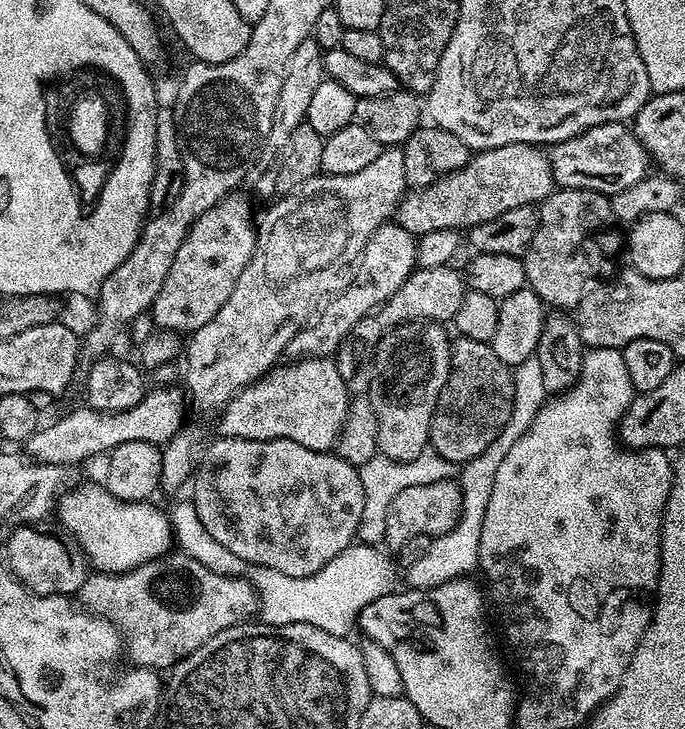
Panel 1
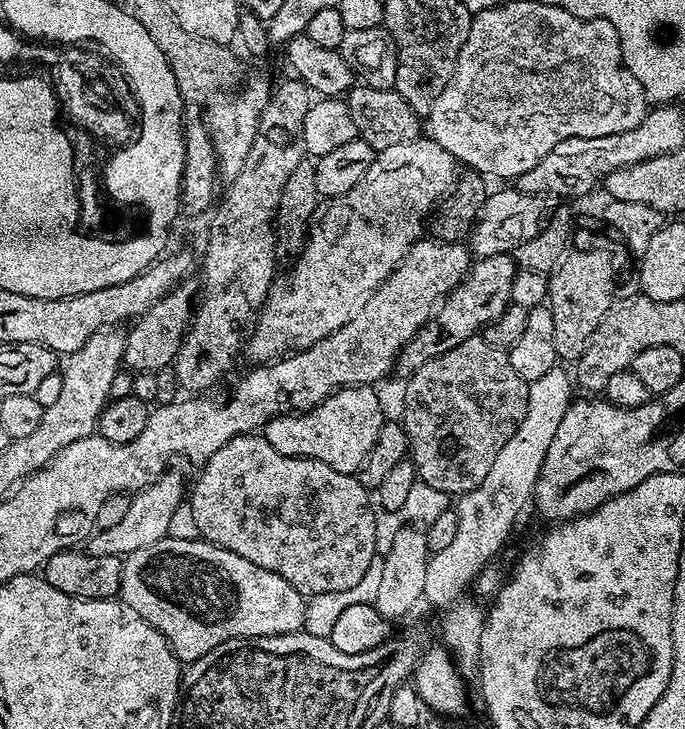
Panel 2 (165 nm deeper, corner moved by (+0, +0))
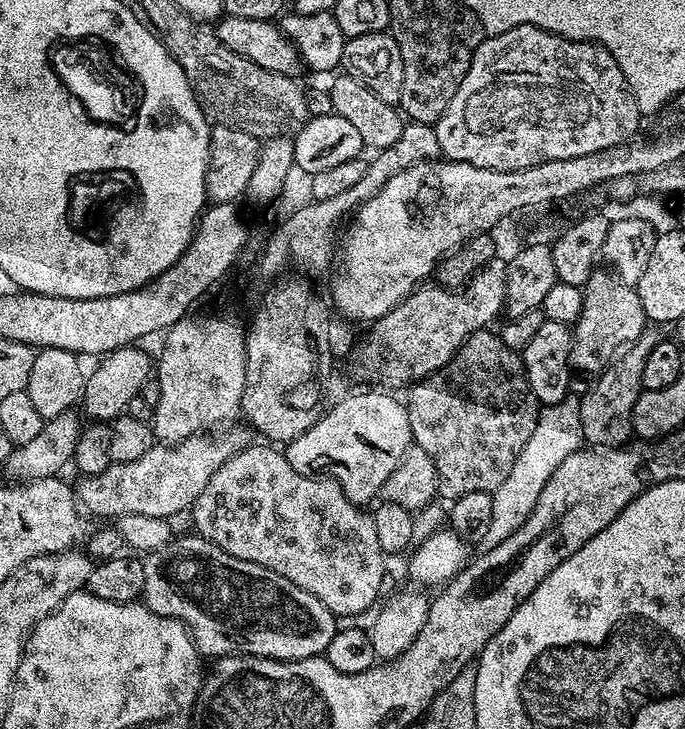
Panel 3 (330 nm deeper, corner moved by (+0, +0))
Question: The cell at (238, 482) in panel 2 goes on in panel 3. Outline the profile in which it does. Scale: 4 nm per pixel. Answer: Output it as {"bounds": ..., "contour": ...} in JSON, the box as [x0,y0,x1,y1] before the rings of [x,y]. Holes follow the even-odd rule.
{"bounds":[190,442,386,618],"contour":[[[253,442],[240,452],[233,454],[226,462],[222,462],[222,466],[218,466],[218,470],[214,470],[214,478],[210,478],[210,482],[206,482],[206,490],[202,490],[202,494],[198,494],[196,503],[192,505],[190,511],[195,531],[203,540],[208,540],[214,546],[226,550],[226,554],[230,554],[234,558],[249,560],[258,566],[266,566],[266,570],[274,570],[278,574],[282,574],[282,578],[294,582],[294,586],[306,590],[306,594],[314,594],[314,598],[318,598],[318,602],[322,602],[322,606],[326,606],[326,610],[330,610],[332,615],[337,618],[360,616],[372,603],[374,603],[373,605],[377,603],[376,595],[379,594],[380,587],[384,584],[386,553],[382,550],[382,546],[378,546],[378,530],[374,530],[371,515],[361,505],[350,502],[350,498],[346,498],[342,486],[338,486],[336,480],[330,480],[327,476],[321,475],[298,474],[298,470],[294,470],[294,466],[290,466],[290,462],[284,457],[283,451],[279,447],[269,446],[264,442]]]}

